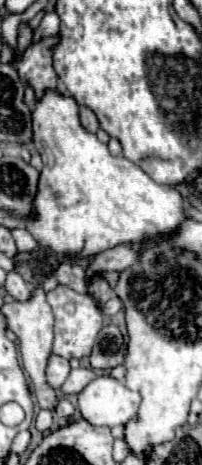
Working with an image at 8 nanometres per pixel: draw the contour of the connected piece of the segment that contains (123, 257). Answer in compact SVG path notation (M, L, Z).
M116 245L116 249L106 249L104 253L98 253L86 269L86 275L92 279L100 275L100 271L122 271L130 267L142 251L132 249L132 245Z

